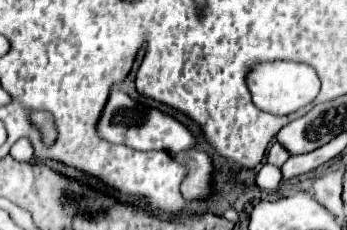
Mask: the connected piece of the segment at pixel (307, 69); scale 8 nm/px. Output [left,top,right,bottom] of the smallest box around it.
[246,61,318,115]

